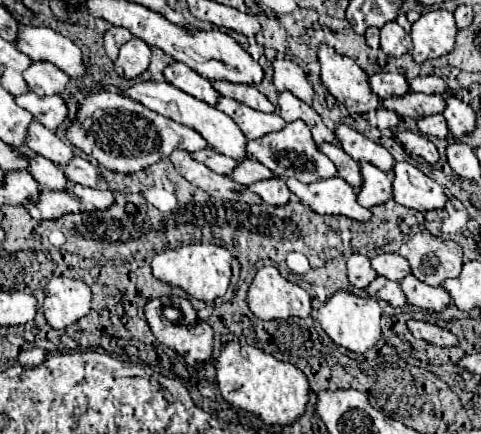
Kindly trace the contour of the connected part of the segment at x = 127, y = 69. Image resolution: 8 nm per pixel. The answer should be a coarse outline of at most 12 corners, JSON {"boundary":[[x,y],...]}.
{"boundary":[[133,37],[121,47],[115,71],[135,79],[149,67],[151,47]]}

